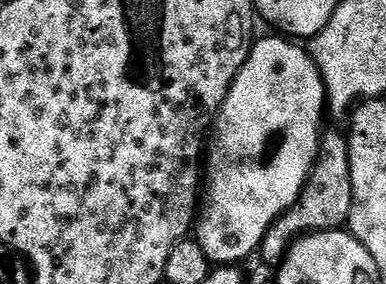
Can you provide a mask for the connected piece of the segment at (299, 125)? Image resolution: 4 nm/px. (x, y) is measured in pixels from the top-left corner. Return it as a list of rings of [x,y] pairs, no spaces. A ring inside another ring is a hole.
[[[275,35],[276,37],[264,37],[255,42],[251,51],[248,53],[246,63],[238,71],[238,75],[234,79],[234,83],[229,87],[226,99],[222,103],[216,120],[212,123],[210,130],[210,140],[206,145],[206,168],[202,173],[202,204],[198,209],[198,220],[194,225],[194,237],[201,249],[208,256],[209,262],[215,263],[220,267],[232,267],[236,261],[244,261],[248,256],[255,254],[260,246],[264,243],[264,237],[268,234],[268,228],[276,222],[286,210],[300,199],[300,192],[304,190],[304,184],[308,182],[308,177],[312,173],[312,165],[316,161],[316,156],[320,150],[320,138],[322,136],[322,128],[320,124],[324,121],[324,113],[326,117],[326,90],[324,88],[324,80],[318,71],[318,67],[312,61],[311,52],[307,48],[304,49],[303,44],[297,43],[295,40],[289,39],[284,35]]]

